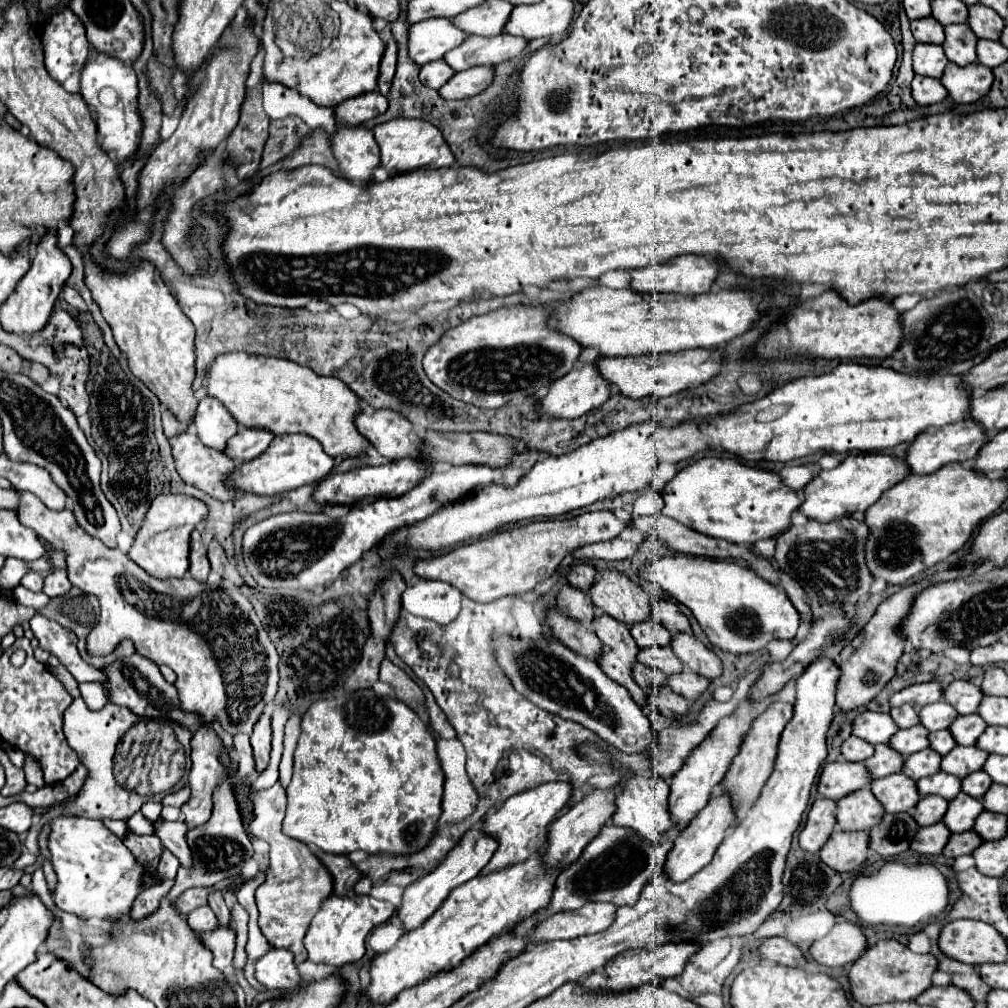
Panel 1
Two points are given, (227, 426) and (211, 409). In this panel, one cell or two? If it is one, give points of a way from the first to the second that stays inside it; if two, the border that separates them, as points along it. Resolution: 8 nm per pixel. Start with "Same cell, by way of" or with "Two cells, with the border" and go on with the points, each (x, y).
Same cell, by way of (223, 415)

